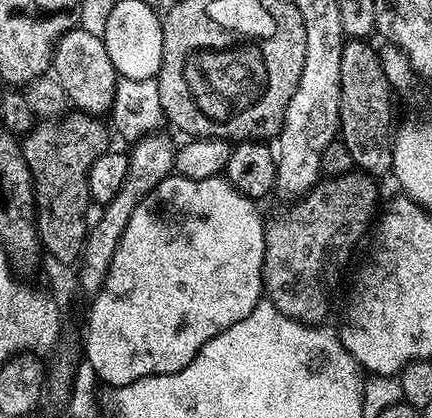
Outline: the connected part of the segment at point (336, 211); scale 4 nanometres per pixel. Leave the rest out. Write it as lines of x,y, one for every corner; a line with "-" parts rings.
358,170
320,179
309,191
288,203
291,205
284,212
277,213
272,220
268,219
264,223
263,290
266,299
271,301
278,312
312,326
322,325
326,321
323,319
331,308
331,276
337,275
339,268
346,266
355,243
366,232
368,235
369,225
376,215
375,199
379,192
375,189
375,184
372,177

